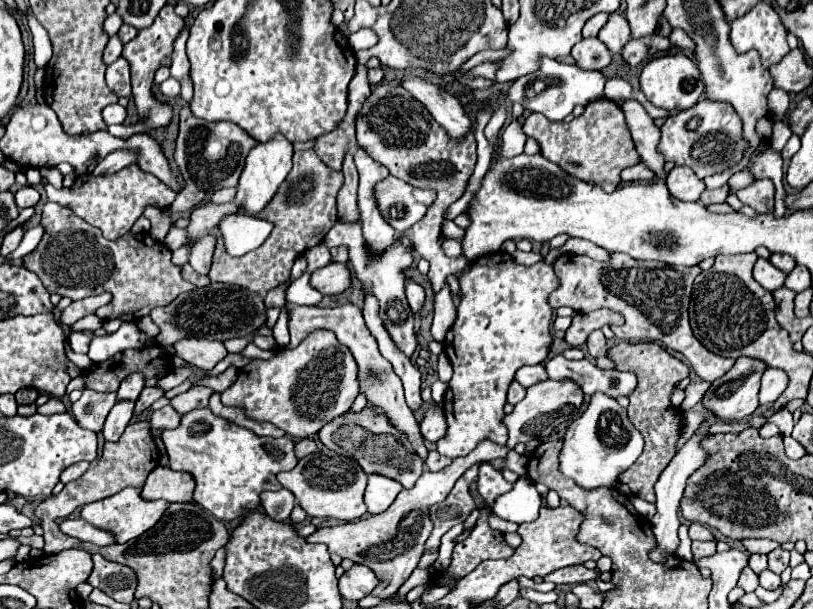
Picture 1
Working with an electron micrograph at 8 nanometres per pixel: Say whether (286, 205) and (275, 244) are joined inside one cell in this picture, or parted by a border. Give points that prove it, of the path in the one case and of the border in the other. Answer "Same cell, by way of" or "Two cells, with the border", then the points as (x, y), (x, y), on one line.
Same cell, by way of (282, 225)

